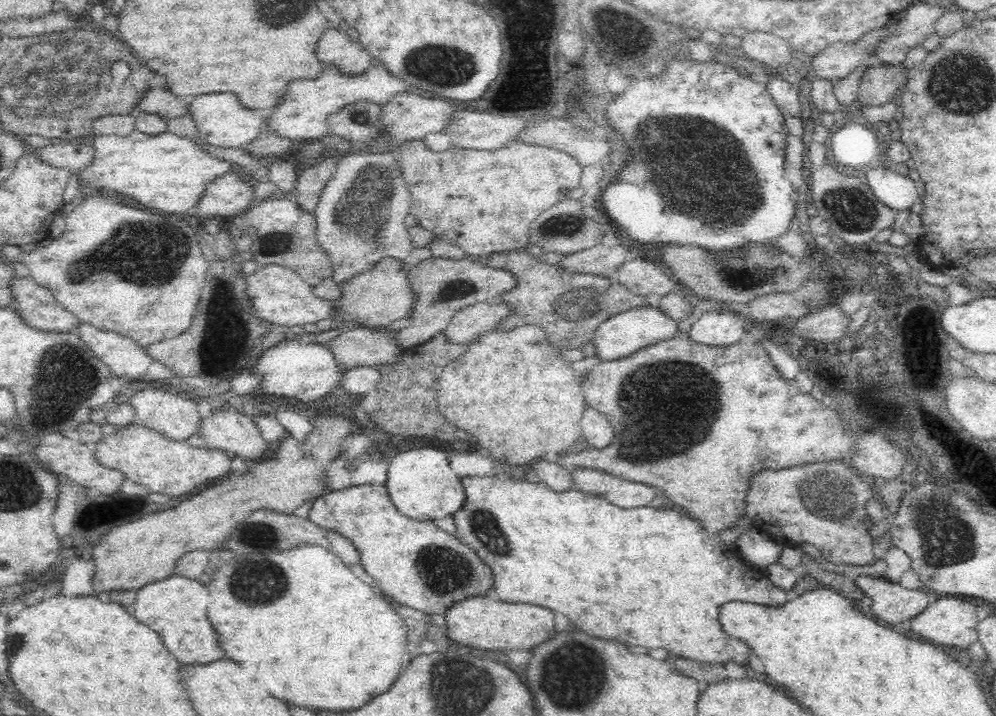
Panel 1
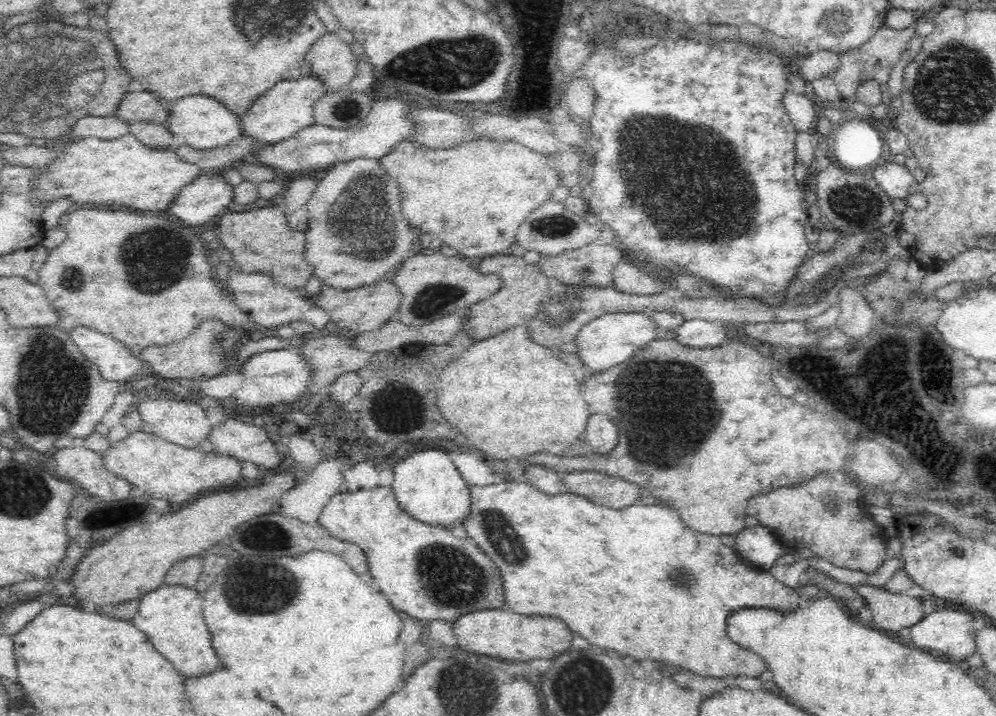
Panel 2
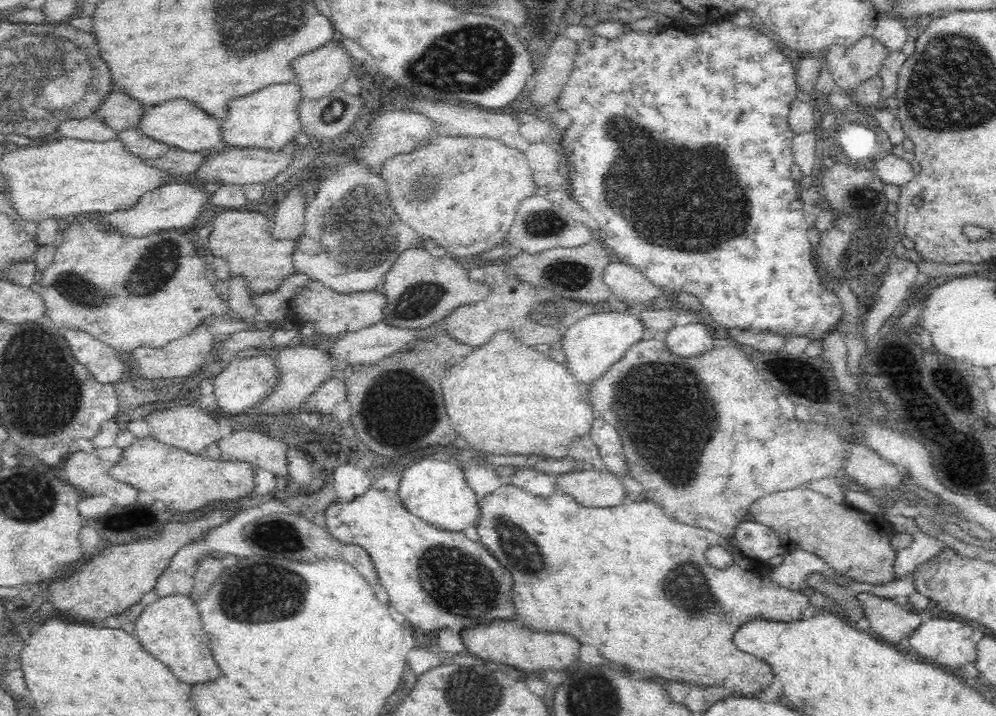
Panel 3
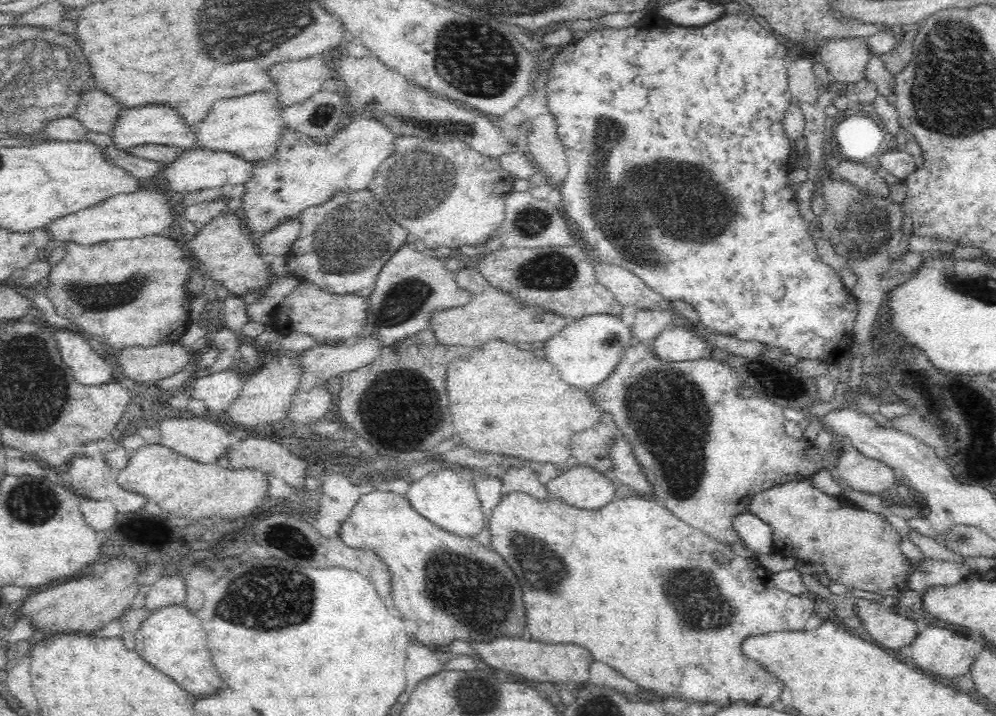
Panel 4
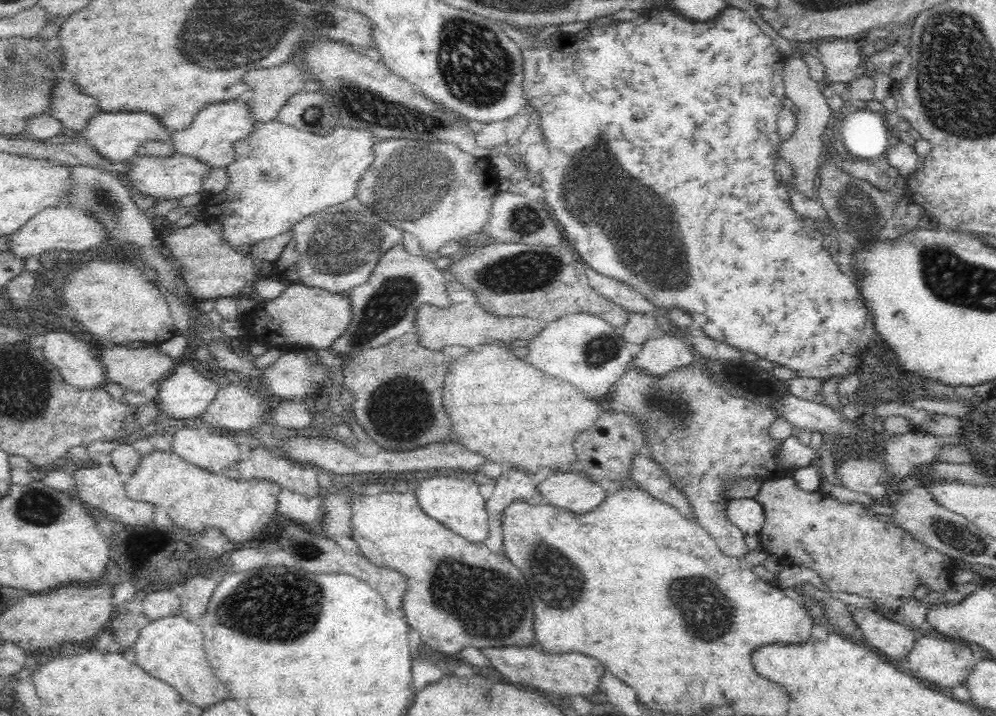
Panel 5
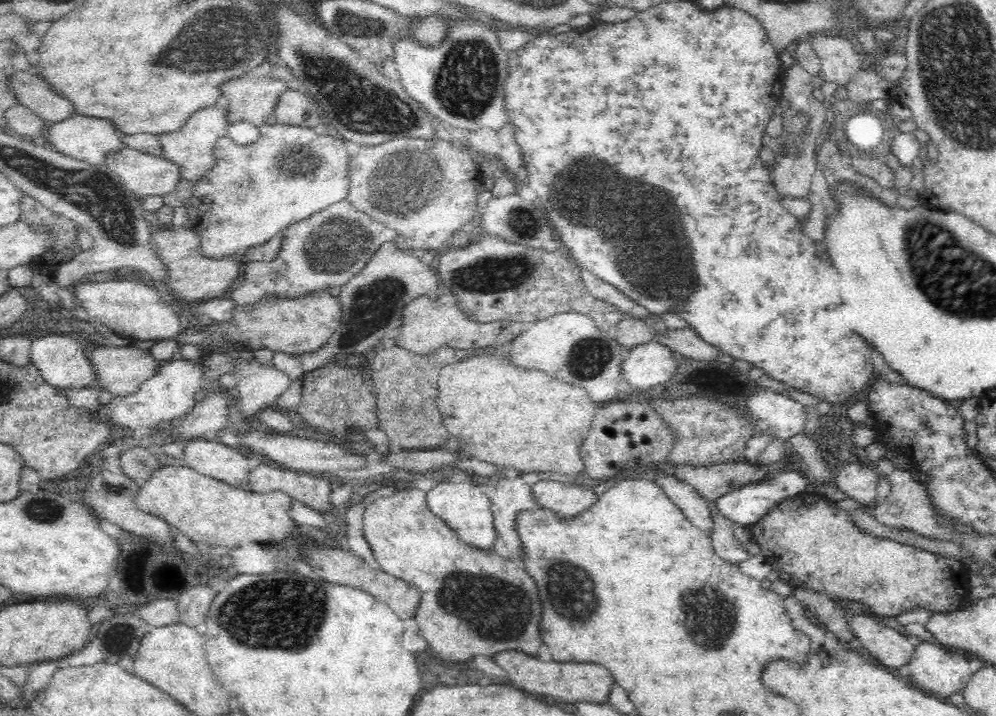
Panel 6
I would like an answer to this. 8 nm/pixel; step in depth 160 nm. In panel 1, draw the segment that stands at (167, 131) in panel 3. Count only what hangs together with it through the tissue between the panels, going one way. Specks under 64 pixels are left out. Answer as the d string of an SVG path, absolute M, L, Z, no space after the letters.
M231 92L200 95L189 99L188 112L192 115L203 142L220 148L244 148L258 138L266 128L267 114L256 114L254 109L243 107Z

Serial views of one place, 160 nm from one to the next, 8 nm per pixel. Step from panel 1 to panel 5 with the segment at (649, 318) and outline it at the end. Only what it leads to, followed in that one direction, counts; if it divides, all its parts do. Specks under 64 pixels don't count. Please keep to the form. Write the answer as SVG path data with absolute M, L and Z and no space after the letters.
M586 313L564 316L558 322L551 321L542 334L530 342L530 364L538 370L566 380L590 399L603 402L609 388L621 377L630 362L628 344L614 325L602 317Z

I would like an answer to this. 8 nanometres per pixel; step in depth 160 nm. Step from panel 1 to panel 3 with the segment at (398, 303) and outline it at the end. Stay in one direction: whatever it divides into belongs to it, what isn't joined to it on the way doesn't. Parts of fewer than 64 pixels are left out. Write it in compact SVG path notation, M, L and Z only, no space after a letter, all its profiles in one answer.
M311 281L306 287L297 291L288 303L288 320L298 324L298 328L307 330L312 323L316 332L332 336L340 332L354 332L384 320L384 306L386 295L383 292L362 291L353 293L339 293L322 282Z

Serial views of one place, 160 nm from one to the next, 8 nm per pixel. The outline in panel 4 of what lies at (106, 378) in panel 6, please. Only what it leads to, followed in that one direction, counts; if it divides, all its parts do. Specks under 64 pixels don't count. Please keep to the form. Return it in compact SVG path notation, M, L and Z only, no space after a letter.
M178 339L154 347L132 346L120 352L120 376L142 384L154 383L188 367L190 354Z

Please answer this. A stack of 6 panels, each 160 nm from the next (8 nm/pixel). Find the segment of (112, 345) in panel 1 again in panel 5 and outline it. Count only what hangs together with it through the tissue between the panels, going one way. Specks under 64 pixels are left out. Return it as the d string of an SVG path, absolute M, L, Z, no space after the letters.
M50 332L44 338L45 358L60 369L60 375L66 383L82 390L106 383L104 367L86 342L68 332Z

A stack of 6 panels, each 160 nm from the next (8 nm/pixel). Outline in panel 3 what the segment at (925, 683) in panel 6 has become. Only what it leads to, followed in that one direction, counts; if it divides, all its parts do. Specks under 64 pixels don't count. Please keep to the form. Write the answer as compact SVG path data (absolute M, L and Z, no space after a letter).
M933 616L927 622L921 623L914 632L910 634L910 646L920 654L921 660L926 662L936 663L952 670L952 668L963 668L969 662L975 662L977 659L976 642L974 642L974 628L970 623L964 624L960 620L940 618Z

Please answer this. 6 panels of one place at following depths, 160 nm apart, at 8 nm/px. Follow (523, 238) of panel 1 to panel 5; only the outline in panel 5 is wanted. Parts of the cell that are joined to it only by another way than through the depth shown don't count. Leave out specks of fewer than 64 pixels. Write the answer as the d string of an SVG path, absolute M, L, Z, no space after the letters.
M402 138L376 141L372 153L372 166L362 174L355 196L386 222L418 236L426 252L436 252L470 234L474 234L470 238L485 234L494 198L501 190L489 158L468 156L454 143Z

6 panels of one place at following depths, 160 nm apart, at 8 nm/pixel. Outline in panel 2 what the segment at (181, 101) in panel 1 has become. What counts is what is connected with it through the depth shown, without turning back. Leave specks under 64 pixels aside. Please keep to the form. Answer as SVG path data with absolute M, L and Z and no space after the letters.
M148 90L128 92L115 116L129 123L144 121L164 125L170 118L170 106Z

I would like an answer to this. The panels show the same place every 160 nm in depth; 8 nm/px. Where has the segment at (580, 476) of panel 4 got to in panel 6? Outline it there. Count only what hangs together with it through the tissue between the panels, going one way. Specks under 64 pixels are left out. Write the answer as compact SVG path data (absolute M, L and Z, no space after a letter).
M551 479L539 480L532 486L534 497L540 507L550 509L560 516L568 518L588 510L599 497L591 487L582 488Z

